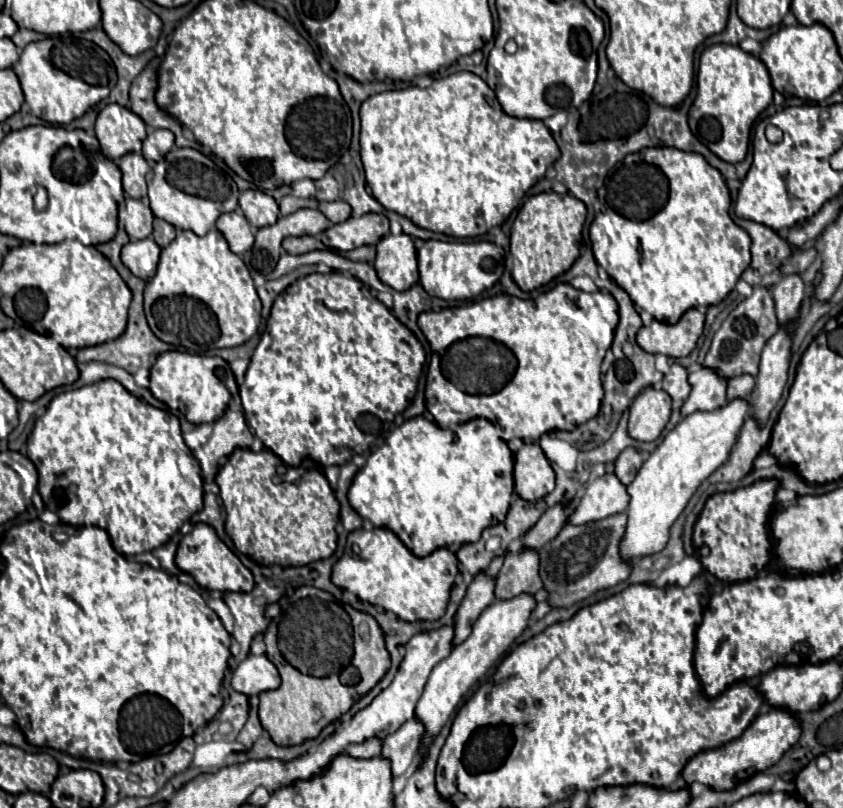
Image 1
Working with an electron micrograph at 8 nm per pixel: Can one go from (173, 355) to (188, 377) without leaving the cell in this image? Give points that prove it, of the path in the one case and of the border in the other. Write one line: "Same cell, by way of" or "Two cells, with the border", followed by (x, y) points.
Same cell, by way of (185, 377)

